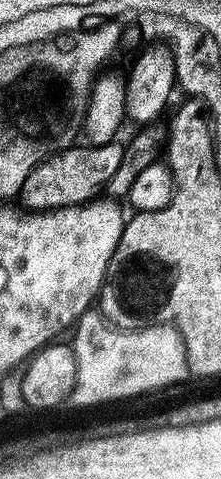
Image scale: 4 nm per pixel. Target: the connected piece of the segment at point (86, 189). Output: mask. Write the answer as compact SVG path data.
M113 141L87 145L88 147L73 145L67 151L61 151L59 154L53 154L51 157L44 159L40 166L35 167L30 173L30 177L26 177L18 196L19 202L24 202L28 206L25 208L32 213L58 211L63 207L79 207L82 203L93 202L99 196L96 194L107 188L109 181L114 177L114 173L118 173L118 165L122 165L122 157L126 151L123 146L119 147L118 144L119 142Z

